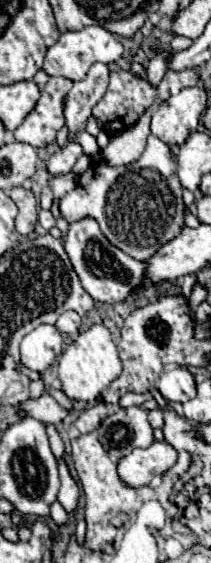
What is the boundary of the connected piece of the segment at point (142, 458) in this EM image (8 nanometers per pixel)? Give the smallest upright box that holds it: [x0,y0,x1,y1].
[118,441,178,487]

